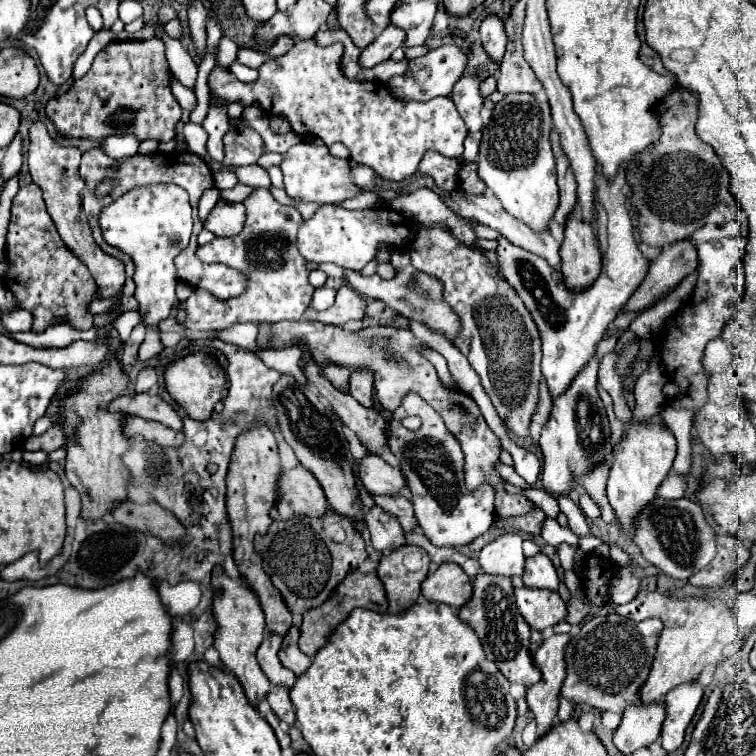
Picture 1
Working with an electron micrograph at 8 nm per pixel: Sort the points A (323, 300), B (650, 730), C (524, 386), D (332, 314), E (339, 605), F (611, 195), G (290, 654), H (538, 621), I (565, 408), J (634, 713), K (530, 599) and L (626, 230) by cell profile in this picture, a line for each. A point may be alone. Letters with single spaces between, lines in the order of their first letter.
A
B J
C
D
E
F L
G
H K
I

